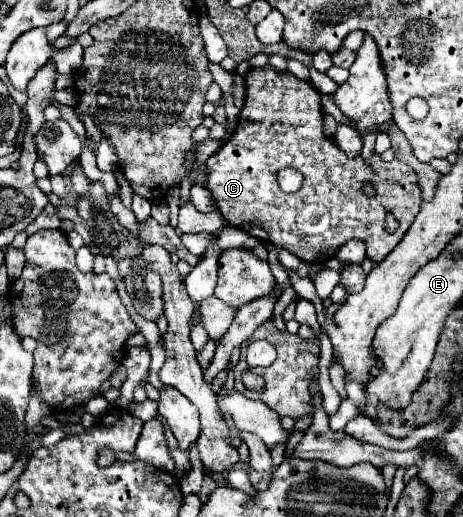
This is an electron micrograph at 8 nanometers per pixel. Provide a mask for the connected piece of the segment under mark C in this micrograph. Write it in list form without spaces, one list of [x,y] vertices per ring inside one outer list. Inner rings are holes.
[[[264,65],[252,67],[244,77],[244,85],[246,99],[238,115],[236,131],[232,133],[228,143],[206,161],[206,189],[210,189],[216,211],[222,215],[222,219],[264,243],[272,243],[280,249],[296,253],[306,263],[328,261],[340,249],[340,245],[350,239],[364,241],[368,259],[380,263],[406,235],[408,227],[420,211],[422,199],[416,173],[398,159],[390,163],[382,161],[380,153],[376,151],[372,153],[370,161],[366,161],[362,155],[354,159],[346,157],[338,143],[324,135],[324,111],[320,105],[320,91],[310,81],[302,81],[290,71],[280,73],[272,65]],[[284,167],[294,167],[304,175],[304,185],[300,191],[290,195],[280,191],[276,171]],[[364,181],[374,183],[376,197],[366,197],[362,193]],[[386,213],[392,213],[400,221],[400,227],[394,235],[388,235],[384,231]]]

